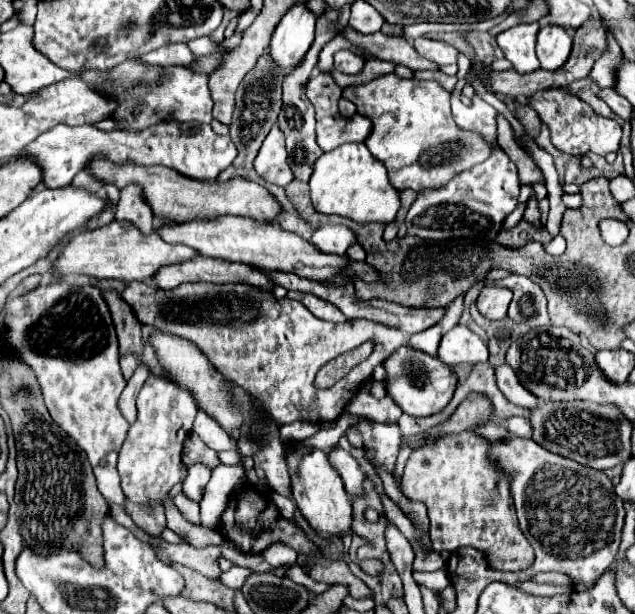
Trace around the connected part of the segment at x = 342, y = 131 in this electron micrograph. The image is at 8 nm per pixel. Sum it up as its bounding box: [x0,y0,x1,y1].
[307,70,371,152]

